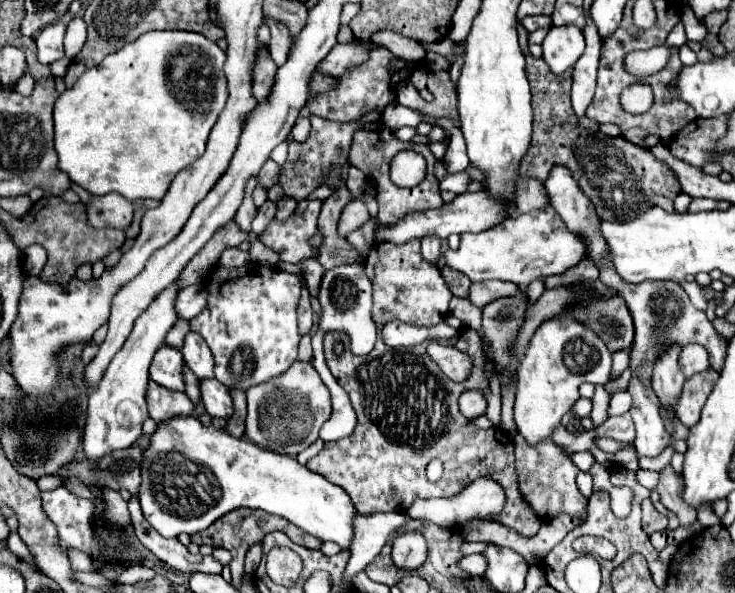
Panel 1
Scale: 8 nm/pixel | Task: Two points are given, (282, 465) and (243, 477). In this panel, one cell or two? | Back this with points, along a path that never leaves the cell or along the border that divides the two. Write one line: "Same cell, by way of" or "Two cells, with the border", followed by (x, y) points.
Same cell, by way of (259, 467)

